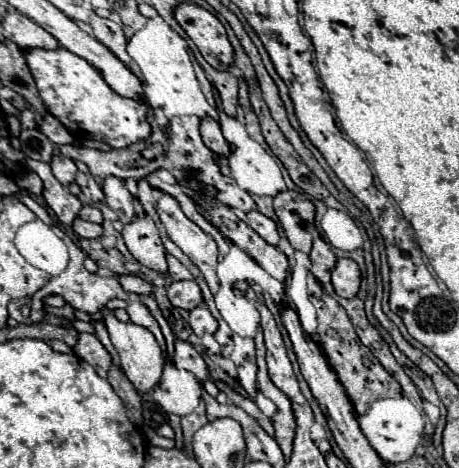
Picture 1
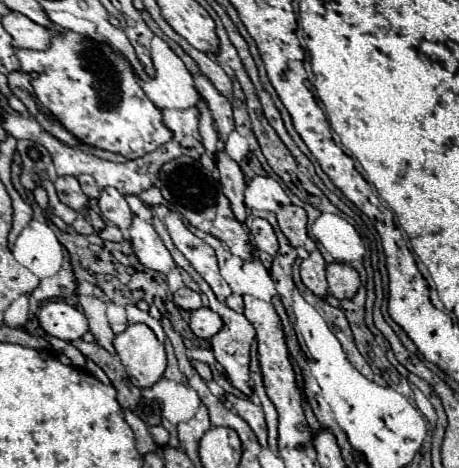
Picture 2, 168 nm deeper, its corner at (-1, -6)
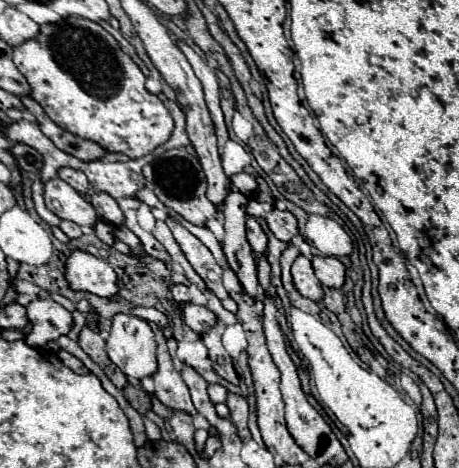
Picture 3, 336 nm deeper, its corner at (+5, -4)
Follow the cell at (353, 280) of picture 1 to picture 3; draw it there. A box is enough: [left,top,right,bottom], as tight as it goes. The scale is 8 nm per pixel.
[312,256,344,288]

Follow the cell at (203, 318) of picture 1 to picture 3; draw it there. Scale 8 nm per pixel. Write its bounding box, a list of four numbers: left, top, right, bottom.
[182,302,216,334]

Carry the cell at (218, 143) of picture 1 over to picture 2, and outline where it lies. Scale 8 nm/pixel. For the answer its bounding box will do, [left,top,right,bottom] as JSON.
[216,152,246,222]

